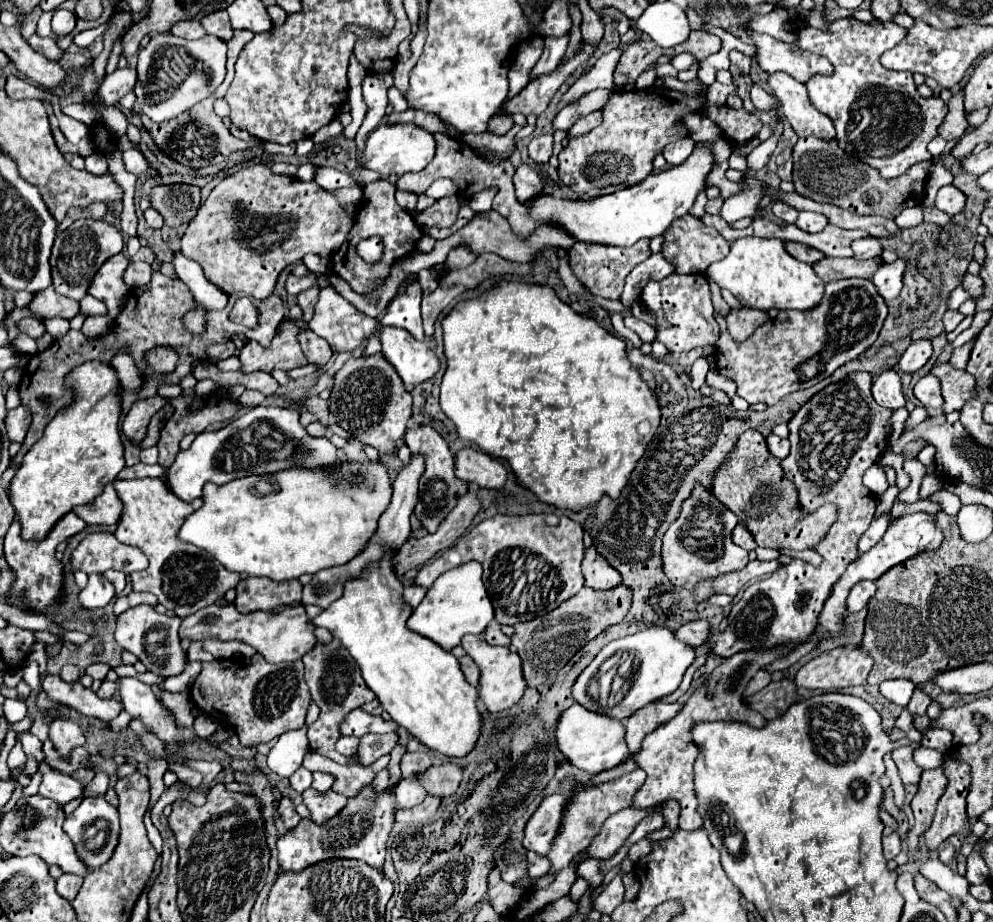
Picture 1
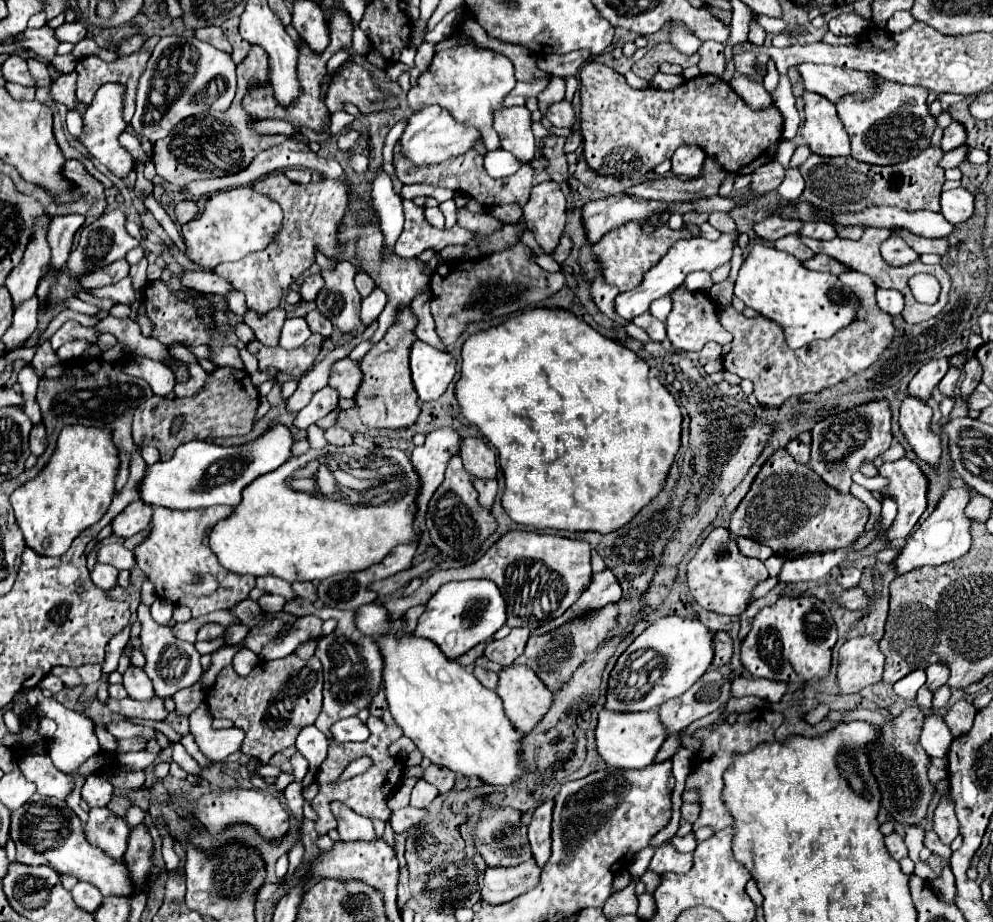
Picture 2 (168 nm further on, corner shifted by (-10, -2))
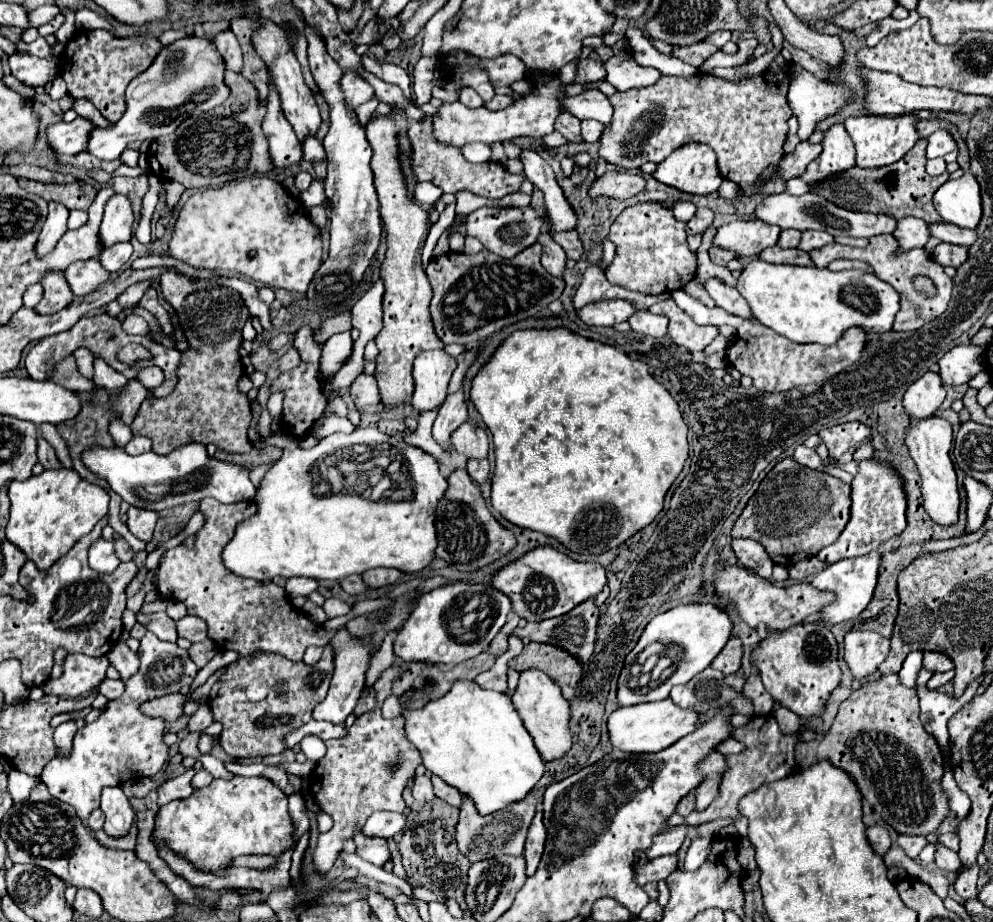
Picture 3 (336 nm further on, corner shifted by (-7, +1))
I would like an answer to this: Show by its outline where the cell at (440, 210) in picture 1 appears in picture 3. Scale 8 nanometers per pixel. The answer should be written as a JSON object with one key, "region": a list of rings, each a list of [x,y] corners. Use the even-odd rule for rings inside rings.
{"region":[[[478,208],[468,214],[464,226],[466,236],[478,238],[486,250],[502,258],[512,258],[536,242],[542,228],[542,216],[534,208]]]}

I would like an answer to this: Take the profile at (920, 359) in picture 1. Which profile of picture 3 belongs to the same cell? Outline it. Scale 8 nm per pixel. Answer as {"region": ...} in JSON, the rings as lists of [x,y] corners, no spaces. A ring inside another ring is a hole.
{"region":[[[928,370],[906,390],[904,408],[914,420],[928,418],[940,408],[944,398],[946,398],[946,390],[942,386],[942,378],[936,372]]]}

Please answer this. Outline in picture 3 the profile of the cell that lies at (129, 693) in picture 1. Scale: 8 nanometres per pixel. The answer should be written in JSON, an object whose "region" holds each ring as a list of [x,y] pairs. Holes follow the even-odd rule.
{"region":[[[118,642],[110,652],[108,652],[108,660],[110,664],[120,672],[120,678],[126,682],[128,678],[132,678],[140,666],[138,656],[134,652],[130,652],[130,648],[124,642]]]}

